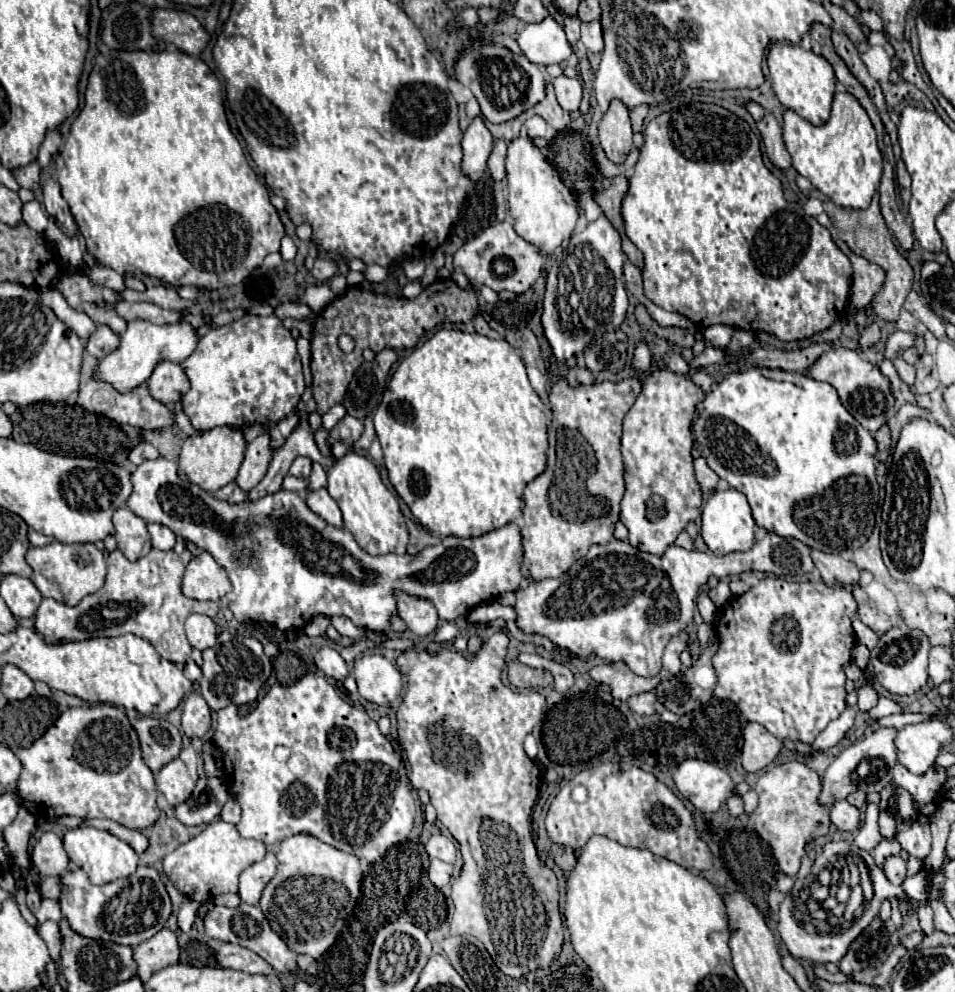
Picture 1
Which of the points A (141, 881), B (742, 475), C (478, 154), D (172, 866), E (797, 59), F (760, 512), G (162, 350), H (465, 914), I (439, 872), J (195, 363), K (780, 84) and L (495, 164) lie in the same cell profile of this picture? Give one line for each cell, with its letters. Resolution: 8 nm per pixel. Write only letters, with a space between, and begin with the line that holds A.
A
B F
C
D
E K
G
H
I
J
L

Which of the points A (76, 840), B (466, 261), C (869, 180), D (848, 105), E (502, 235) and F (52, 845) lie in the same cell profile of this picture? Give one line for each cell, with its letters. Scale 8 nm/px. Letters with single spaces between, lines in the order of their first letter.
A
B E
C D
F

